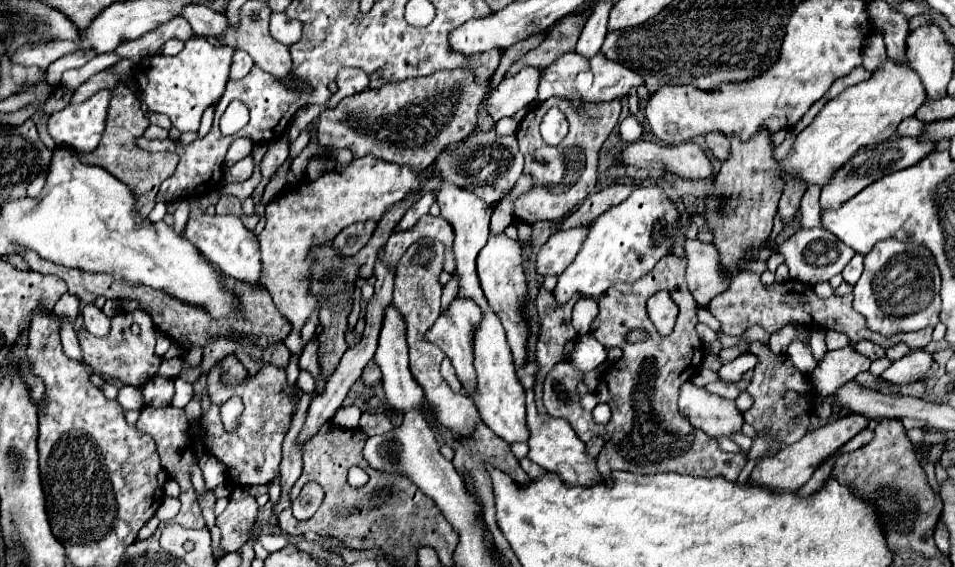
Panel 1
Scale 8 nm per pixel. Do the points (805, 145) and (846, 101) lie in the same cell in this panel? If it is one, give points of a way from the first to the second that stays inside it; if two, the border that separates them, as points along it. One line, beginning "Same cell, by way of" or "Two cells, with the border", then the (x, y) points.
Same cell, by way of (823, 121)

